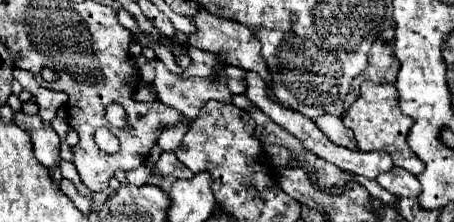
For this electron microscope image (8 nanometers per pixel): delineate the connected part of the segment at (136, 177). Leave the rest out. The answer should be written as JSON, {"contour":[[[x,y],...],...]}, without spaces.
{"contour":[[[139,166],[139,168],[131,170],[131,172],[127,172],[127,180],[129,180],[129,184],[143,186],[151,174],[153,174],[153,172],[151,172],[147,166]]]}

